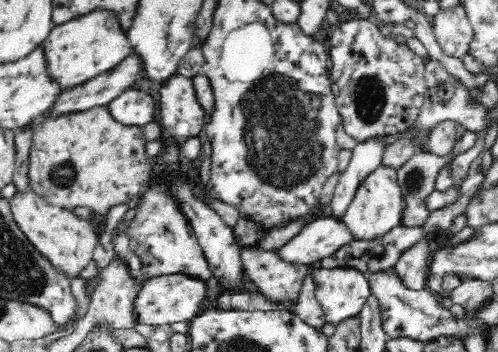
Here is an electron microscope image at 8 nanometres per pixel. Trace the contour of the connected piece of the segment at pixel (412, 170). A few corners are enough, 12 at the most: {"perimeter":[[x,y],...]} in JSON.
{"perimeter":[[465,132],[447,156],[420,149],[399,167],[404,203],[401,220],[423,227],[430,212],[424,198],[437,173],[472,148],[476,132]]}

